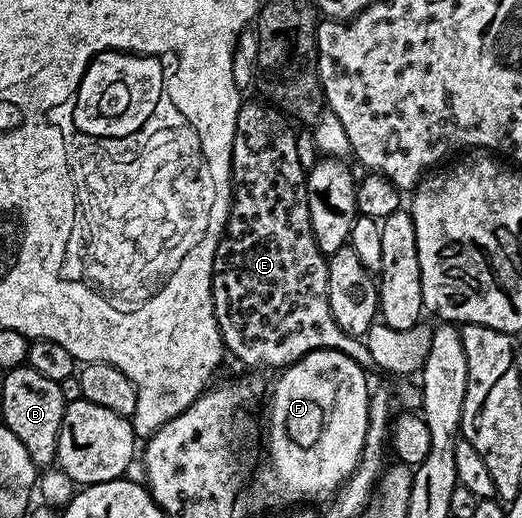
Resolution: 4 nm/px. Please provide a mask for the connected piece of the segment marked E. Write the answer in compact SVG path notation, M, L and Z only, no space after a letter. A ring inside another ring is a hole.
M264 99L249 100L241 104L241 109L235 122L235 138L233 139L233 205L229 208L229 221L226 222L223 235L217 240L217 252L213 256L213 313L221 327L221 340L225 343L225 351L231 357L243 362L247 366L267 366L276 370L292 367L296 361L303 359L312 352L342 352L347 354L349 360L356 362L357 366L367 372L374 371L376 364L371 350L365 345L360 336L352 336L333 323L331 302L327 302L327 270L329 262L324 252L319 250L315 236L311 230L311 214L309 213L309 191L305 185L307 170L299 162L297 149L297 132L280 108L273 107Z

